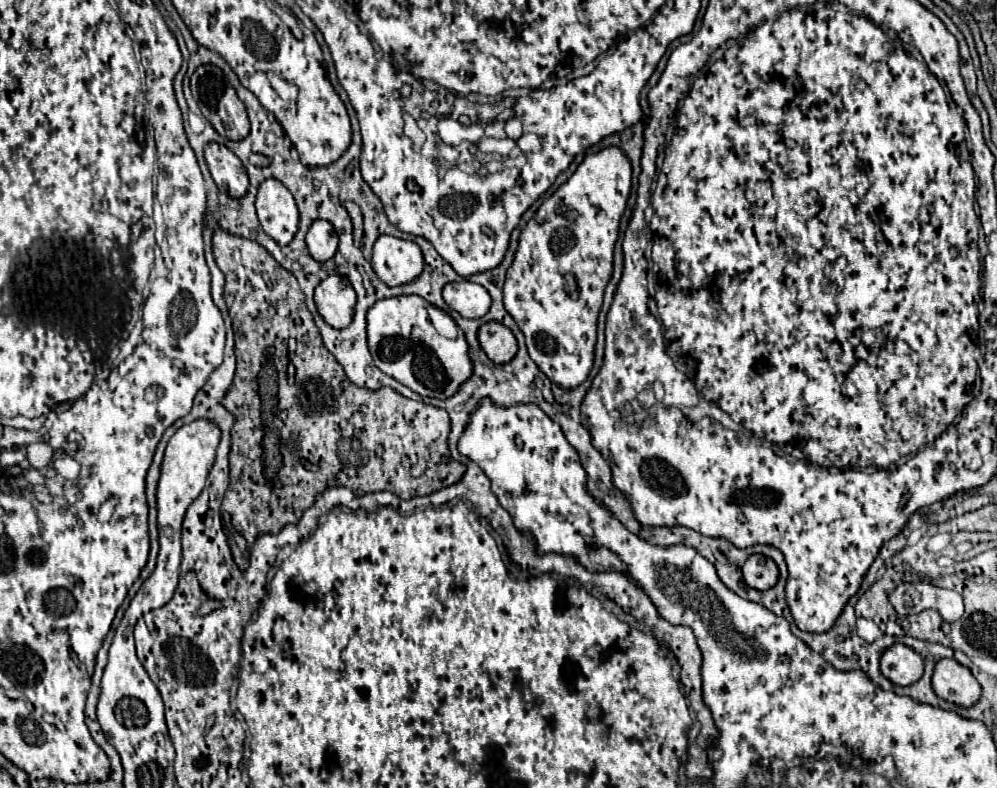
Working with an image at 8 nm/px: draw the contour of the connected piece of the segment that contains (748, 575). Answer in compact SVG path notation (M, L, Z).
M751 555L743 565L743 579L753 589L771 589L779 579L779 569L773 559L765 555Z

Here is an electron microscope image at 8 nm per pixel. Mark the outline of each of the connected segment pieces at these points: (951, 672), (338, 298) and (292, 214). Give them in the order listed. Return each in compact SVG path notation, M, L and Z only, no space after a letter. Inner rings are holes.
M947 657L937 661L931 681L937 697L961 707L971 707L981 695L981 687L971 671Z
M333 273L315 289L315 305L319 315L335 329L343 329L353 319L355 291L345 277Z
M277 179L261 181L255 207L263 231L279 245L287 245L299 223L299 211L289 189Z

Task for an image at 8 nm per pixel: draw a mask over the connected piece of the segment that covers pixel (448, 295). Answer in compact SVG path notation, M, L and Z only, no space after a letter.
M459 281L459 283L449 283L443 287L443 299L445 303L461 313L467 319L479 319L489 311L491 297L489 293L471 281Z

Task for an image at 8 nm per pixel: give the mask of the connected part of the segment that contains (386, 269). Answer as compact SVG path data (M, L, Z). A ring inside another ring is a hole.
M381 235L373 245L371 265L383 283L395 287L409 283L421 275L423 255L413 241Z

